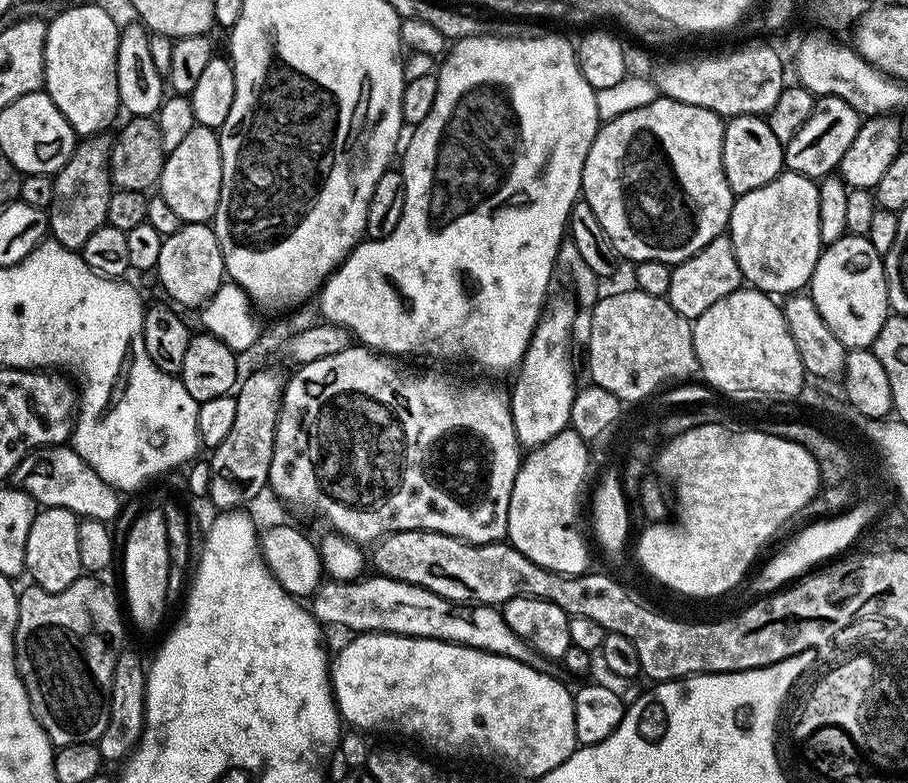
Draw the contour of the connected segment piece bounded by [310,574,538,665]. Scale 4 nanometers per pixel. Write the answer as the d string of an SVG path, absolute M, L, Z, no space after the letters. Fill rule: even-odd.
M365 574L358 580L328 580L321 583L310 597L310 611L321 625L349 628L352 634L389 632L395 636L445 640L514 658L523 664L535 665L538 660L538 653L522 638L518 638L510 626L506 626L504 613L499 607L491 604L459 604L457 600L447 600L422 586L389 576Z

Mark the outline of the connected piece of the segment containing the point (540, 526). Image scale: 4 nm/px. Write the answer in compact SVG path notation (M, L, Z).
M571 426L554 434L550 442L531 449L521 459L520 469L514 478L514 490L510 490L510 510L508 511L507 543L518 549L538 566L563 576L582 576L589 571L588 544L584 532L576 523L580 520L580 491L588 480L589 441L583 440Z

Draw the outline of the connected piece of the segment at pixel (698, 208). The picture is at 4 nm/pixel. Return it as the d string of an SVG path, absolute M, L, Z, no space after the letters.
M661 95L650 106L641 106L638 110L630 110L630 114L622 114L618 118L601 123L594 142L590 146L590 154L586 154L586 162L582 170L582 182L580 190L582 199L594 210L594 218L602 222L602 230L610 234L610 242L614 242L614 250L625 261L639 262L641 260L653 260L654 262L666 262L670 265L677 265L698 254L706 242L714 242L714 238L725 235L734 194L726 182L726 174L722 166L722 142L724 141L725 121L717 113L702 106L686 105L684 102L672 101L670 98Z

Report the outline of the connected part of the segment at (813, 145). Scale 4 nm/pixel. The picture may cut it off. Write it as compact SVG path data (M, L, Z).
M837 96L817 97L810 118L784 147L785 167L815 180L831 175L850 148L861 123L860 114L844 99Z

